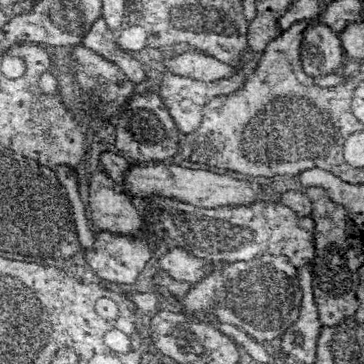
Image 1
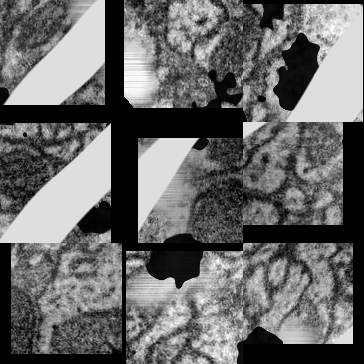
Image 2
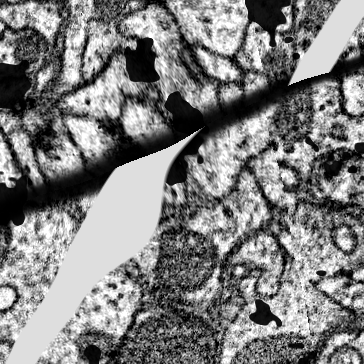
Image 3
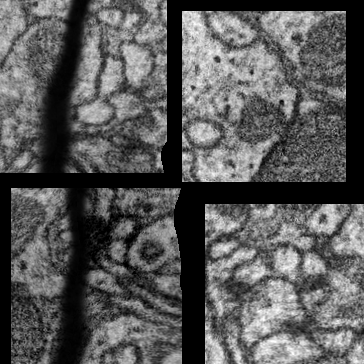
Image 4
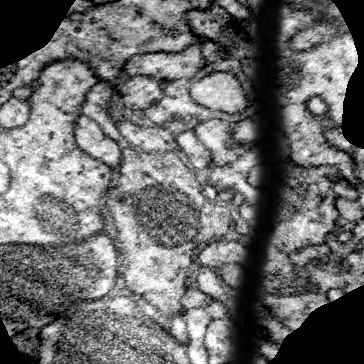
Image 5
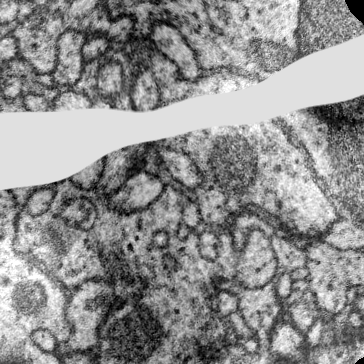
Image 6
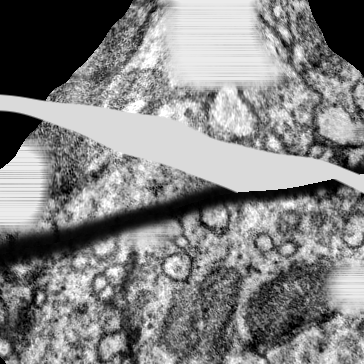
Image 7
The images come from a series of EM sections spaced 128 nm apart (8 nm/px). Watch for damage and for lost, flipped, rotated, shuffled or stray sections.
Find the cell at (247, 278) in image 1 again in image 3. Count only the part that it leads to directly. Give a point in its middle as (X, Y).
(270, 60)

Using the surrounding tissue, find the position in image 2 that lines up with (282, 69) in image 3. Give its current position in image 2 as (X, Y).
(27, 164)

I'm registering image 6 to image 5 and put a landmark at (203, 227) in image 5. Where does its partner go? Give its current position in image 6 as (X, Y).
(229, 205)

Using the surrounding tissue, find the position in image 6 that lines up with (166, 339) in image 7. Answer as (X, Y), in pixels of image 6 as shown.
(148, 339)

